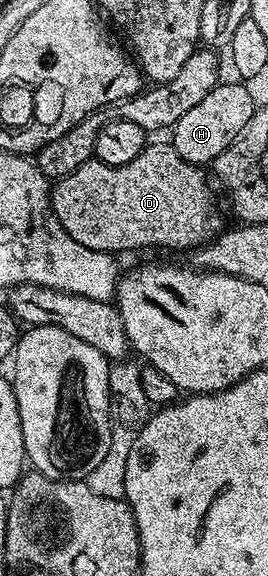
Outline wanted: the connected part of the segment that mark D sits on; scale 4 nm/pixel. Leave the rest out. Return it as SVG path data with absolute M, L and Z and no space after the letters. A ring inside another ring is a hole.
M152 142L141 154L133 157L133 161L120 167L92 161L58 180L53 187L51 205L65 233L89 249L112 253L135 251L138 247L151 247L154 243L159 247L198 249L220 234L225 224L215 208L211 187L199 172L202 170L196 164L182 159L174 147L163 143Z

